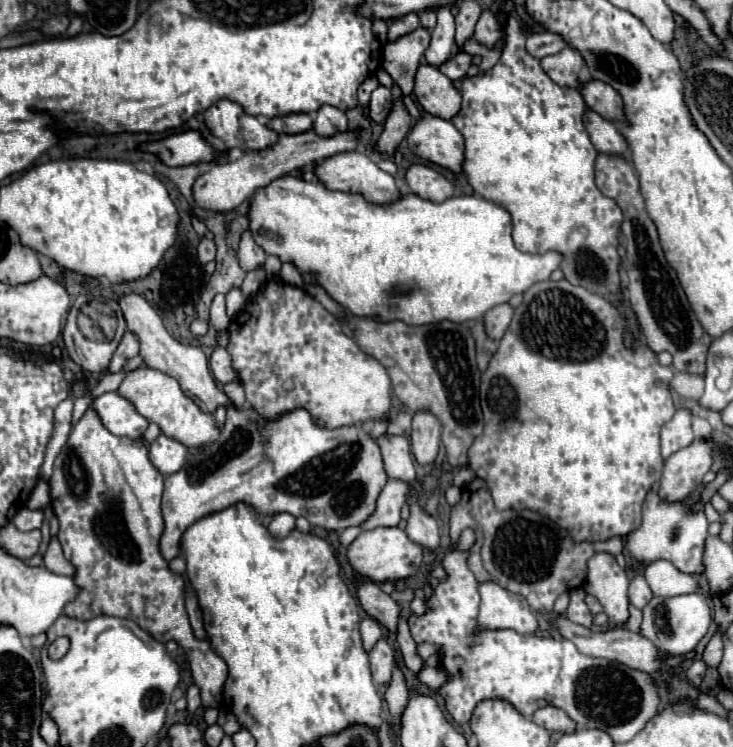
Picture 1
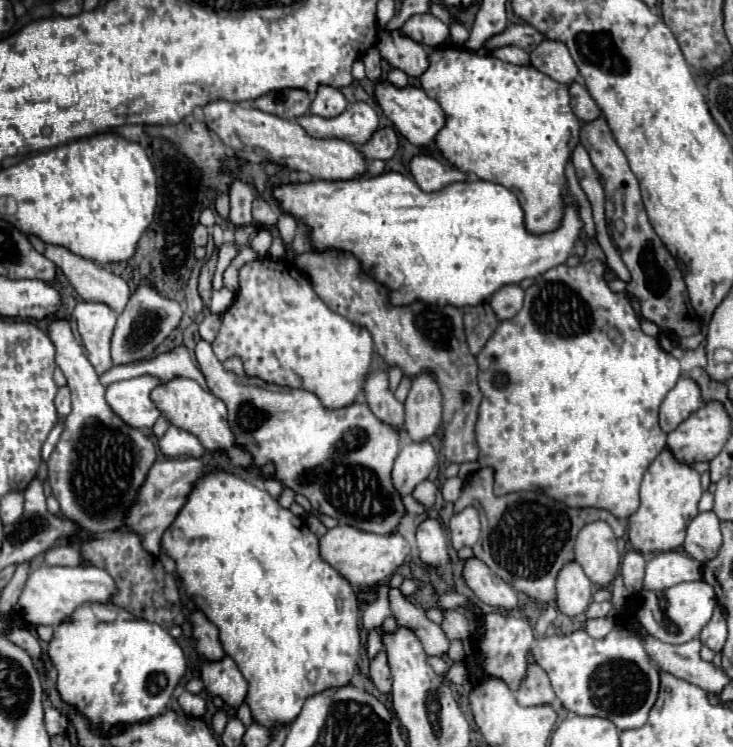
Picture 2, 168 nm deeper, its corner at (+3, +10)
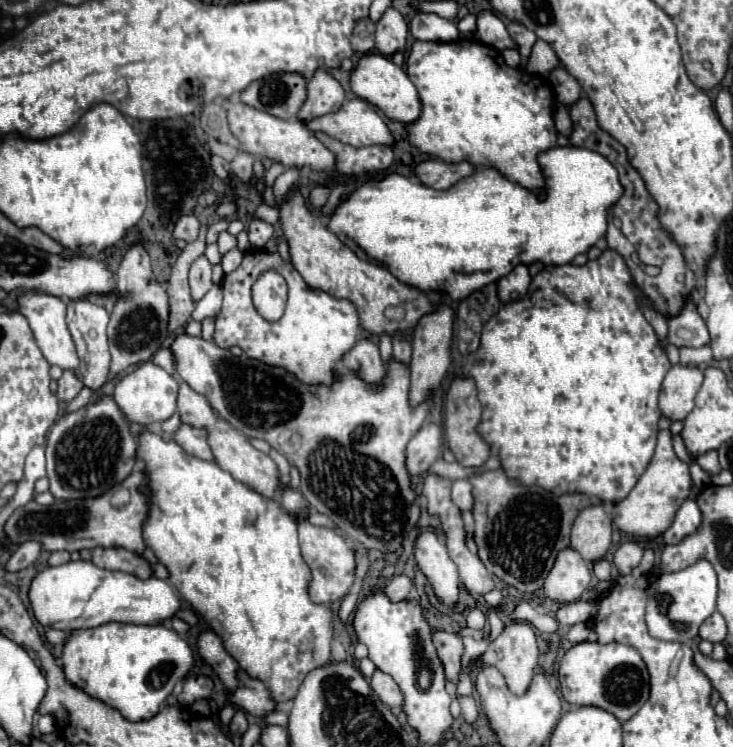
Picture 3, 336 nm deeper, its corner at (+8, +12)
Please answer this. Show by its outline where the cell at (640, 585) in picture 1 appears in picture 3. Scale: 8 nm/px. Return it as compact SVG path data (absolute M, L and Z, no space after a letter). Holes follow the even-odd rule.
M625 542L617 548L613 564L621 576L627 576L627 572L631 572L633 568L637 568L641 564L641 560L643 560L643 550L639 548L639 544Z

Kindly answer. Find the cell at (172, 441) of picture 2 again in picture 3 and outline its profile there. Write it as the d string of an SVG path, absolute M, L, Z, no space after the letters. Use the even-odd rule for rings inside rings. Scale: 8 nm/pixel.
M183 424L183 428L179 428L179 432L175 432L173 440L191 456L197 456L201 460L213 460L213 454L209 450L209 444L205 440L205 430L193 428Z

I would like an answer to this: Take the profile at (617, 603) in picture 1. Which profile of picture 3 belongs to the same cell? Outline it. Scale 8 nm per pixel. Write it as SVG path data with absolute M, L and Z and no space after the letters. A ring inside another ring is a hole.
M591 506L581 510L571 530L571 548L587 562L605 558L611 546L611 518L603 506Z

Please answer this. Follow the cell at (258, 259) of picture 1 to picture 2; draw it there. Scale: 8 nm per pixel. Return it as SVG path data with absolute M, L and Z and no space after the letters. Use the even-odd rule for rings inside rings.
M232 180L230 184L230 220L234 222L234 226L242 226L242 224L250 224L252 218L252 200L254 194L248 188L248 184L244 184L242 180Z

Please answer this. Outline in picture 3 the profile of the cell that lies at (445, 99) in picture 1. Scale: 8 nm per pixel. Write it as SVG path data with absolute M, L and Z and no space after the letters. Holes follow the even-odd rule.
M389 8L377 22L375 48L379 54L389 58L395 52L405 52L405 44L407 44L407 24L395 8Z

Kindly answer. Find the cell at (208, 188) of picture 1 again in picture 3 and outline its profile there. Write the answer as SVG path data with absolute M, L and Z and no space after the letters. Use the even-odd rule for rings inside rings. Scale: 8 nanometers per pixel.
M363 98L347 100L339 112L319 116L307 122L307 128L313 132L323 132L351 146L393 146L393 136L389 134L387 124Z

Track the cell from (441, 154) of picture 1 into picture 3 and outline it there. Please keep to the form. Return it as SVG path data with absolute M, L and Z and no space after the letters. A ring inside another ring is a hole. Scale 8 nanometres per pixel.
M365 54L351 72L351 88L359 98L375 104L389 120L413 124L421 116L421 100L415 84L407 78L403 68L391 62L391 58L385 58L381 54Z

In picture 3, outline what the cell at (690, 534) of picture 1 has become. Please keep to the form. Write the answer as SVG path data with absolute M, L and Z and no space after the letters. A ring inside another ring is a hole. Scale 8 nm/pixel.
M661 430L659 438L657 438L655 454L653 454L647 470L643 472L643 476L639 478L635 488L629 492L629 496L613 506L613 522L625 534L653 540L671 526L671 520L673 520L675 512L679 510L679 504L683 504L683 500L689 498L691 486L693 486L693 480L689 474L689 466L685 462L681 462L673 452L671 432Z

